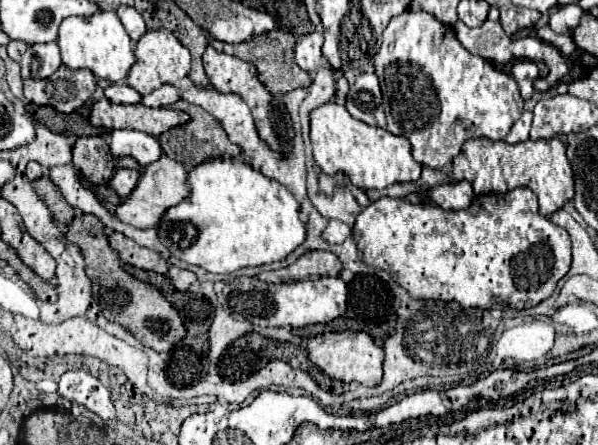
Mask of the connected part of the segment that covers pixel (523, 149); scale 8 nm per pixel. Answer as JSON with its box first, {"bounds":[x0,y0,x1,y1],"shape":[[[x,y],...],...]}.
{"bounds":[453,137,575,217],"shape":[[[485,137],[469,139],[463,143],[461,153],[453,159],[453,181],[467,179],[475,195],[505,193],[505,189],[529,187],[539,199],[539,213],[543,217],[555,213],[565,201],[575,195],[573,171],[565,155],[565,145],[559,139],[537,139],[509,145],[505,141],[489,141]]]}

